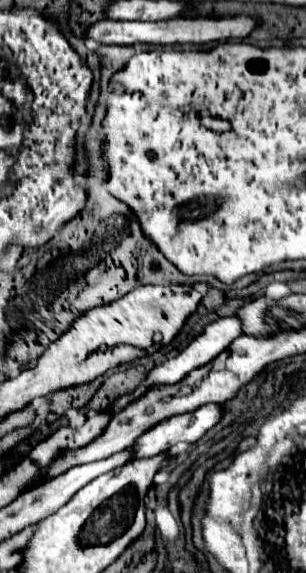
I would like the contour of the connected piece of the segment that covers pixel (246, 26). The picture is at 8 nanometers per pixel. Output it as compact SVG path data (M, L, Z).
M178 17L156 23L142 21L110 21L100 19L100 23L92 23L86 29L86 37L104 45L134 45L134 43L150 43L150 45L174 45L174 43L212 43L224 39L240 39L246 37L254 29L254 19L250 17Z

